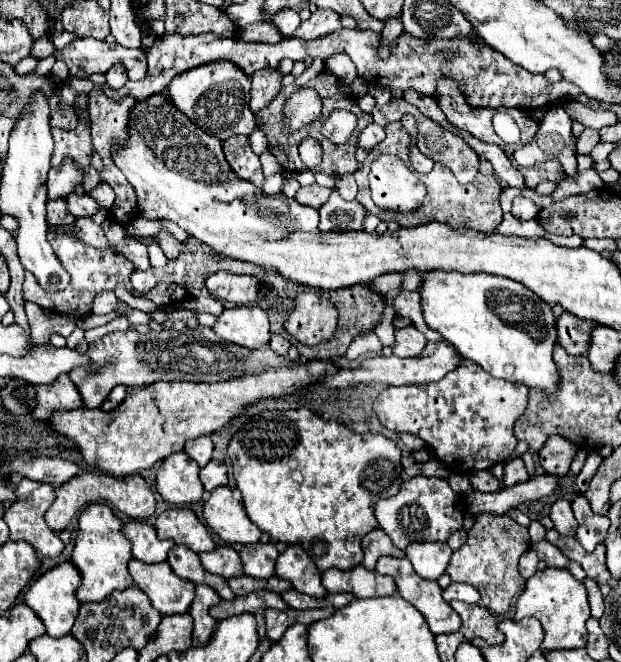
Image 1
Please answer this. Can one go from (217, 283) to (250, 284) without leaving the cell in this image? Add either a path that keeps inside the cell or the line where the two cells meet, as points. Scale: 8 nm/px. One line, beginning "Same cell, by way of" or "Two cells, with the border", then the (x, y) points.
Same cell, by way of (233, 282)

